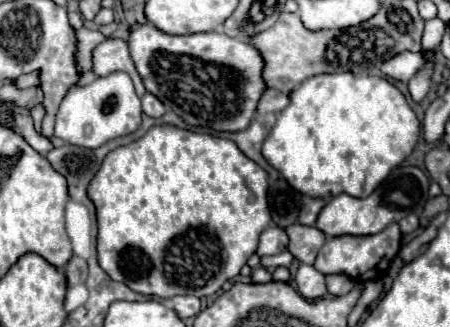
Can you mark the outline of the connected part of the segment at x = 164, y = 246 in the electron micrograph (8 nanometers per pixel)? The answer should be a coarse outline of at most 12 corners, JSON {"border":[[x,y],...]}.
{"border":[[175,126],[89,184],[99,266],[211,296],[271,222],[267,172]]}

